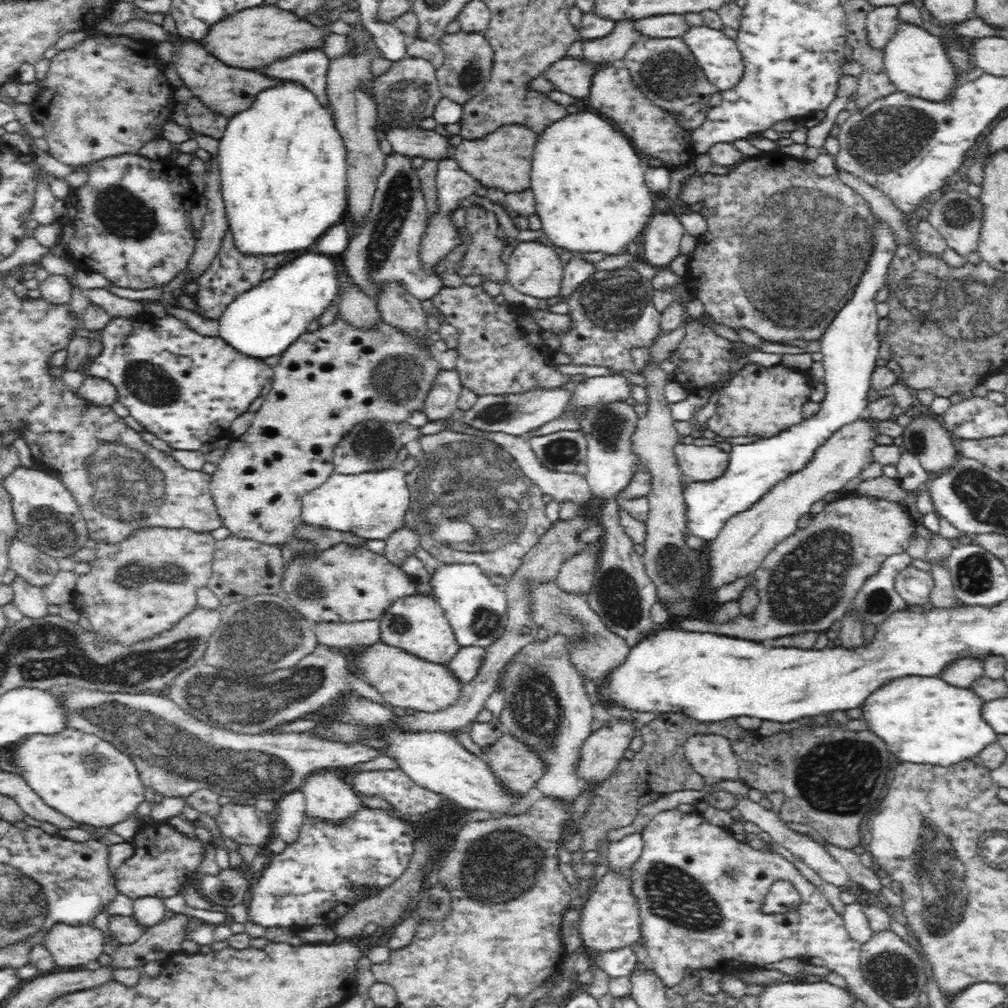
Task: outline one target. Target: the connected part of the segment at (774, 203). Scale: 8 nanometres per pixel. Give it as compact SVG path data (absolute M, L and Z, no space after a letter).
M786 157L780 160L758 160L747 158L734 164L733 169L727 174L718 175L694 173L685 179L680 188L679 198L686 204L698 204L699 214L707 222L707 230L698 237L697 249L688 257L688 271L684 276L689 296L694 296L702 301L705 307L705 320L710 319L716 324L721 324L738 331L742 328L752 330L764 341L786 345L792 340L819 341L834 320L836 313L843 308L843 304L850 300L859 276L866 268L867 258L872 247L872 224L876 217L871 212L868 203L851 187L846 185L846 180L837 176L820 177L810 166L809 162L800 158Z

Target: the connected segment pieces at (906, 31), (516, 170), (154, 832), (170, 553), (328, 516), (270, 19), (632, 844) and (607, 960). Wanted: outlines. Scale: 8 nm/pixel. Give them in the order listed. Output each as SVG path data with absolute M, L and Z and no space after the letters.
M898 20L895 31L883 48L883 67L886 74L900 92L931 101L947 97L949 90L956 85L959 76L955 74L950 59L946 55L939 37L930 34L928 27L916 26Z
M510 124L498 128L476 140L464 140L452 148L450 158L459 164L459 169L467 172L482 187L498 188L505 193L522 192L531 186L532 150L537 135L528 127Z
M160 821L140 826L140 830L128 843L133 848L133 853L122 863L112 879L117 891L133 899L146 896L164 899L176 896L198 871L204 856L200 839L186 836L172 825Z
M142 527L134 529L119 544L106 540L90 543L96 559L90 561L90 572L77 575L73 604L90 622L95 634L105 642L134 646L168 632L198 607L198 589L205 587L212 570L212 551L216 544L210 533L186 528Z
M399 464L386 470L372 470L354 475L334 473L324 484L309 490L301 498L301 519L312 525L351 532L367 541L388 541L394 532L406 526L404 518L406 510L410 508L410 496L406 472Z
M260 5L242 9L233 15L210 25L206 34L198 40L207 52L231 67L255 70L290 56L298 49L322 47L324 44L326 23L316 26L308 20L298 20L291 14L276 8L275 5Z
M642 833L624 836L618 842L609 841L607 867L612 869L627 869L634 865L644 850Z
M632 946L598 953L592 957L591 961L597 962L597 965L612 978L630 975L639 963L636 950Z

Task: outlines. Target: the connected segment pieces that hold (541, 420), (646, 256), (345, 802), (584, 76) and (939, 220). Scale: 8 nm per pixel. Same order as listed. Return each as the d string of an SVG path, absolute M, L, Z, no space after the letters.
M562 386L557 390L539 390L527 393L526 395L505 395L505 396L479 396L477 404L470 410L465 410L464 415L460 418L461 424L479 430L480 433L504 433L512 436L527 436L528 433L540 428L546 422L558 418L568 406L571 387Z
M657 211L639 237L641 260L656 267L667 267L680 256L680 240L684 232L679 217Z
M314 772L301 789L305 796L305 817L338 825L354 819L364 808L357 792L335 772Z
M564 57L546 67L542 76L554 86L558 92L569 94L576 98L589 96L591 76L600 68L595 68L590 63L584 63L571 57Z
M952 190L939 197L925 220L942 233L950 248L966 257L977 250L981 233L982 211L983 208L978 198L970 196L966 190Z

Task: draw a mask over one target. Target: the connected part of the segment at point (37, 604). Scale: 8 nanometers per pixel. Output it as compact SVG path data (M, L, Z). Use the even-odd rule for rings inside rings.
M16 577L11 586L14 590L13 603L24 617L40 618L48 614L48 602L41 587L30 584L22 577Z

